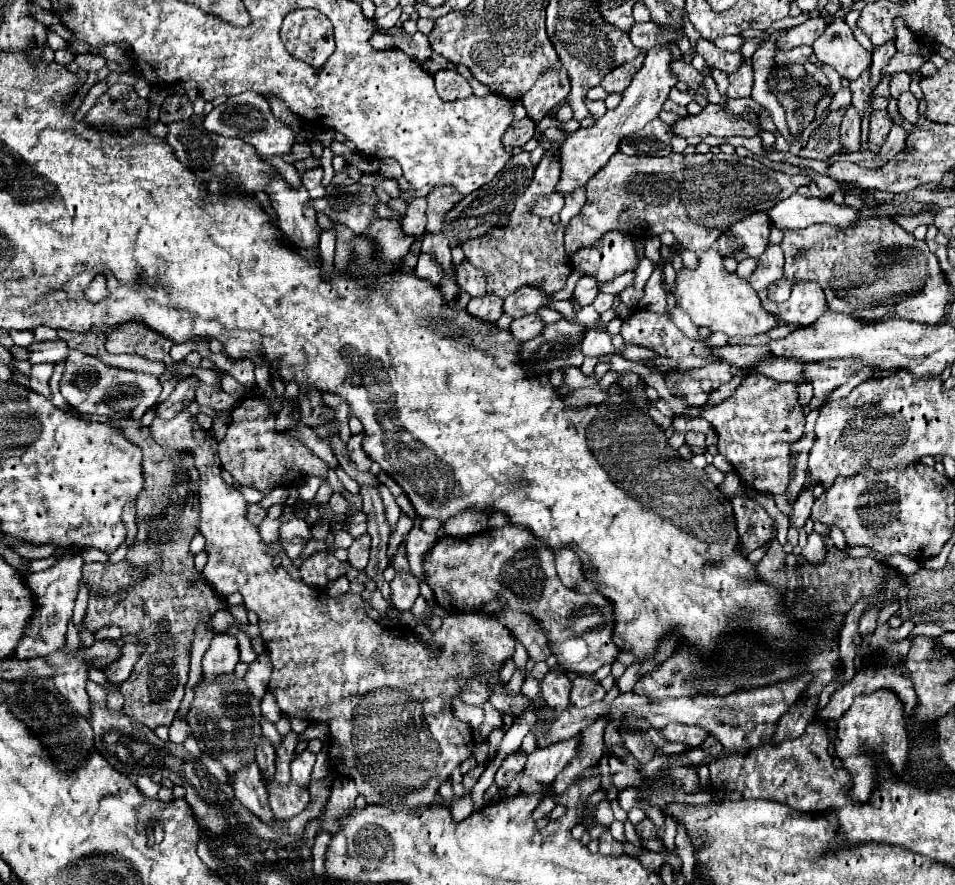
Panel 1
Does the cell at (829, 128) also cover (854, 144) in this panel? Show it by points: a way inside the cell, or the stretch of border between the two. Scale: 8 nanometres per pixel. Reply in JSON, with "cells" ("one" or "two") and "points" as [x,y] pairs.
{"cells":"two","points":[[845,152],[844,148],[842,147],[840,139],[840,127],[841,122],[843,121],[843,116],[846,112],[846,107]]}

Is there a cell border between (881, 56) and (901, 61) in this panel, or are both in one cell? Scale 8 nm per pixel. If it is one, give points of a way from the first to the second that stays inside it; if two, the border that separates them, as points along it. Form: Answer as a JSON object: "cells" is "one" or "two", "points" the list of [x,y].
{"cells":"two","points":[[882,78],[881,72],[884,71],[884,67],[889,63],[889,60],[893,59],[893,56],[896,55],[898,50]]}

